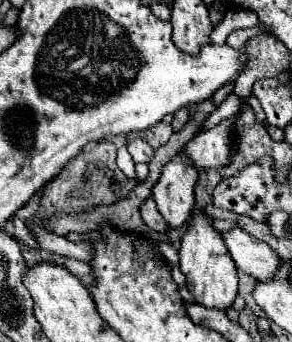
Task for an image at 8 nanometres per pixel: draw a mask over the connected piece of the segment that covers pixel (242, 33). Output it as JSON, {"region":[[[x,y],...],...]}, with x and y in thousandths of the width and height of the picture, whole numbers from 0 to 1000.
{"region":[[[880,76],[846,82],[846,88],[798,88],[798,94],[777,105],[777,129],[784,129],[791,140],[825,146],[832,129],[839,129],[860,105],[880,105],[880,99],[914,99],[914,88],[894,88],[894,82],[880,82]]]}

